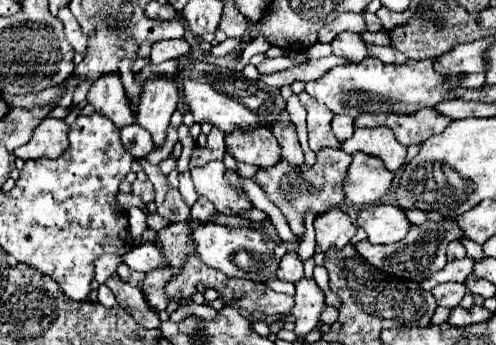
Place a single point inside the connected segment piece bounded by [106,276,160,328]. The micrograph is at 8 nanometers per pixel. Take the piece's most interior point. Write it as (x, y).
(130, 297)

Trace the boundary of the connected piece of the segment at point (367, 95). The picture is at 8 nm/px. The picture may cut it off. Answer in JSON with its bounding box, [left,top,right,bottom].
[306,58,456,118]

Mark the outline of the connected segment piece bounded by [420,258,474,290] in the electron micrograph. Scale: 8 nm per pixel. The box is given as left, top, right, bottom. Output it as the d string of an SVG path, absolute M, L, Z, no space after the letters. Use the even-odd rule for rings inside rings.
M472 258L452 260L442 270L438 270L430 278L426 278L420 286L424 290L432 290L432 288L436 288L438 284L444 284L444 282L464 282L472 272L472 264L474 264Z

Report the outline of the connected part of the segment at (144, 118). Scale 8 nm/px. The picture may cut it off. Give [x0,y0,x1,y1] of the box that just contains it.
[136,78,178,148]

